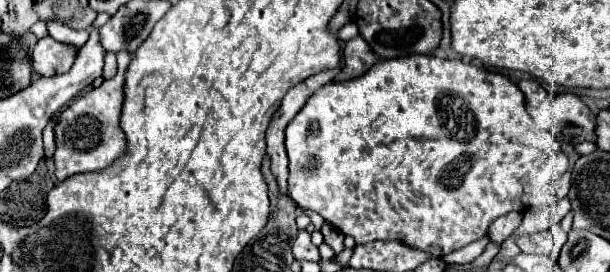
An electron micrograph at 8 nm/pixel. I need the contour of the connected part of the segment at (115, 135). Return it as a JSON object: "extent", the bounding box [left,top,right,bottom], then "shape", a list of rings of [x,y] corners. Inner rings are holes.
{"extent":[55,52,133,182],"shape":[[[119,52],[117,62],[119,70],[111,80],[105,80],[99,88],[77,98],[71,106],[67,106],[55,124],[55,176],[59,182],[73,174],[81,172],[97,172],[109,168],[117,158],[121,158],[127,150],[127,140],[121,128],[121,110],[123,110],[123,84],[125,72],[133,60],[133,54]]]}

